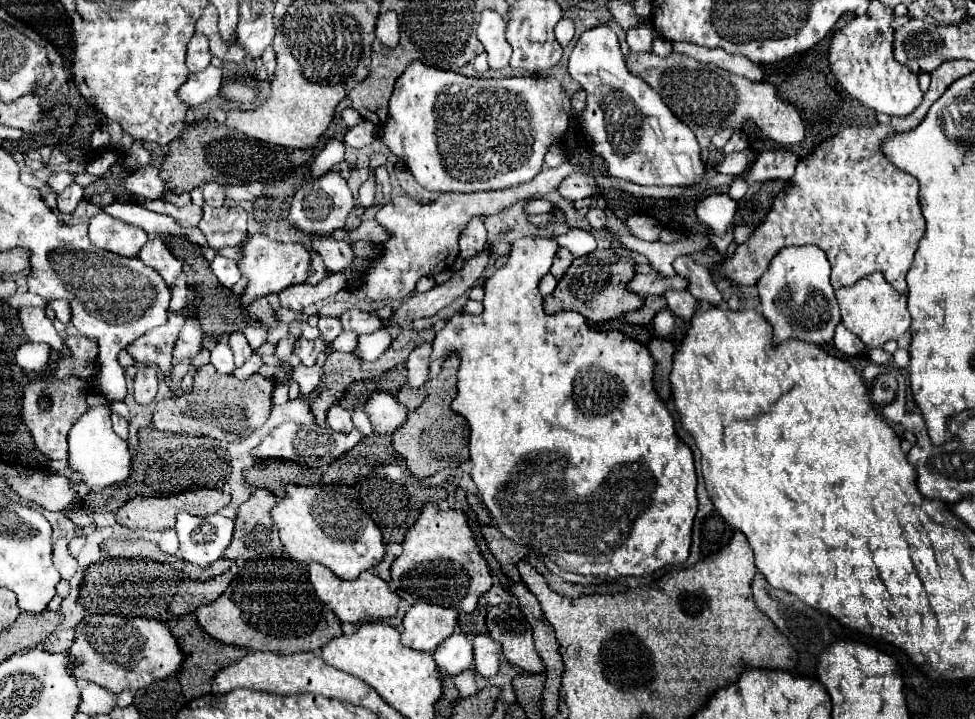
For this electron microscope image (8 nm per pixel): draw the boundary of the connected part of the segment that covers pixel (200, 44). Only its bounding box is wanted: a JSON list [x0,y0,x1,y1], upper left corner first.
[186,36,210,74]

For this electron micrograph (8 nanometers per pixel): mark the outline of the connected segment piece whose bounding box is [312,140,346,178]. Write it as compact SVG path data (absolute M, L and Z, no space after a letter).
M330 140L330 144L326 144L326 148L316 156L314 164L312 164L312 178L322 176L324 172L328 172L332 166L336 166L338 162L344 160L346 148L344 142L340 140Z

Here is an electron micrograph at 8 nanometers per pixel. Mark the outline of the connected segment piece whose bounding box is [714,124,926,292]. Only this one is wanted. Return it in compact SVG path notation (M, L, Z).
M850 126L834 138L822 142L810 156L802 158L796 166L794 178L776 196L766 220L744 244L738 244L738 250L732 256L726 256L714 266L716 272L738 286L752 286L766 272L770 258L780 248L794 244L816 244L826 252L831 266L830 283L835 290L842 286L854 286L858 278L880 270L894 288L906 292L906 274L926 226L918 202L918 180L908 172L898 170L878 150L878 142L882 142L886 134L894 134L892 126Z

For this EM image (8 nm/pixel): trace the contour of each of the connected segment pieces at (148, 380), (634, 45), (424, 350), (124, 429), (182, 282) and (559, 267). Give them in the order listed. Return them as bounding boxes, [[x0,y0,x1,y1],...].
[[134,366,158,404],[626,22,654,52],[406,344,430,388],[112,412,128,440],[170,278,188,312],[550,248,574,278]]

